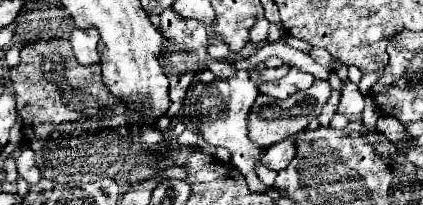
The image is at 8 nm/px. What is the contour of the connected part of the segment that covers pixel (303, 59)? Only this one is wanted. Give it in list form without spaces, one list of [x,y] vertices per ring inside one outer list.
[[[268,43],[264,47],[258,50],[250,57],[243,59],[229,59],[226,63],[233,64],[238,70],[248,70],[255,68],[259,63],[264,62],[270,56],[277,56],[281,58],[284,62],[292,64],[292,66],[298,66],[306,72],[312,72],[318,80],[328,80],[330,78],[330,70],[326,70],[324,66],[316,64],[314,59],[308,54],[294,50],[290,48],[286,43]]]

